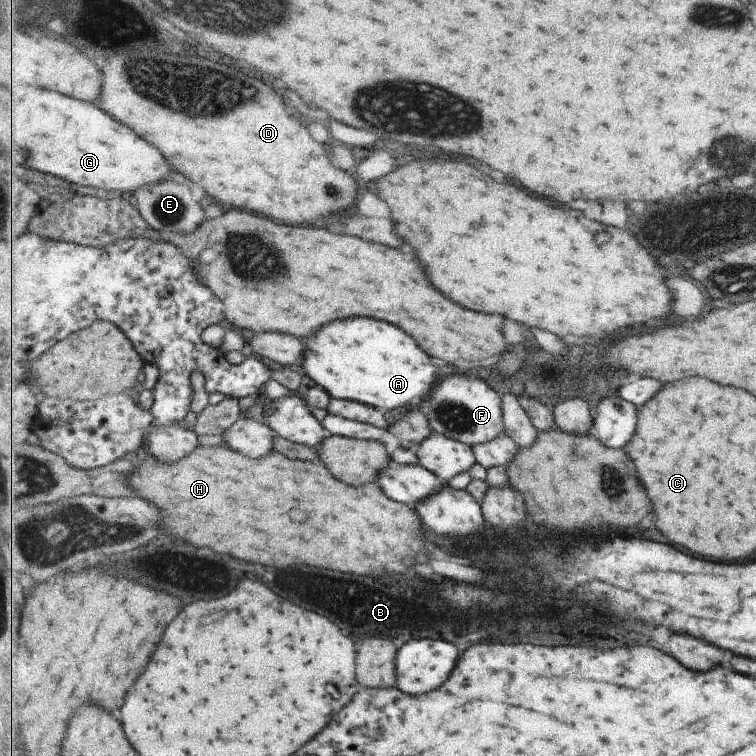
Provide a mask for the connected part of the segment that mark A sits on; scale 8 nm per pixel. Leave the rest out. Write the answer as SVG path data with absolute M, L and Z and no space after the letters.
M339 320L299 340L307 346L302 367L305 376L325 388L332 398L359 401L382 410L413 409L431 395L439 382L433 358L415 338L389 322Z

